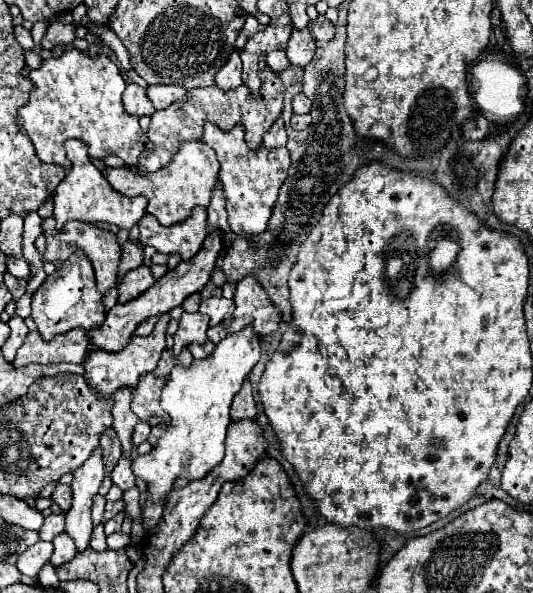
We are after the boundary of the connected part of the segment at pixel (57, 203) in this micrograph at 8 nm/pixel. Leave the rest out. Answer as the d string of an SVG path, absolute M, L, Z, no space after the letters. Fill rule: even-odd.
M77 139L65 141L65 151L71 161L71 169L67 171L67 177L59 183L53 195L53 217L57 221L57 229L61 229L67 221L105 221L113 223L119 229L131 229L143 215L145 215L145 197L125 197L119 191L115 191L109 181L103 177L103 173L91 163L87 145Z

